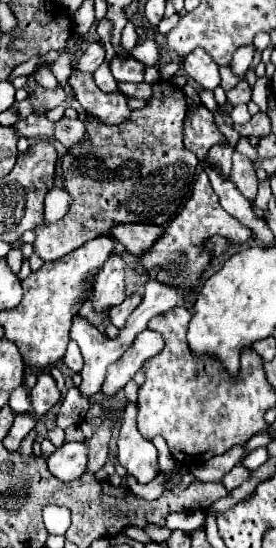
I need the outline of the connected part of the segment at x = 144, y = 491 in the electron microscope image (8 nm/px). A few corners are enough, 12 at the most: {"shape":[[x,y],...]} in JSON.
{"shape":[[126,477],[126,487],[140,499],[156,501],[164,491],[164,479],[140,485]]}

